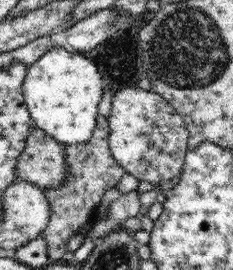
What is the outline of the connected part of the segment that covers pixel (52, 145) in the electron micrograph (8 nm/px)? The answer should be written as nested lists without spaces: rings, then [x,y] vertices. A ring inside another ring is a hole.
[[[33,126],[28,131],[26,147],[16,161],[18,180],[28,181],[43,190],[56,189],[66,179],[63,144]]]

